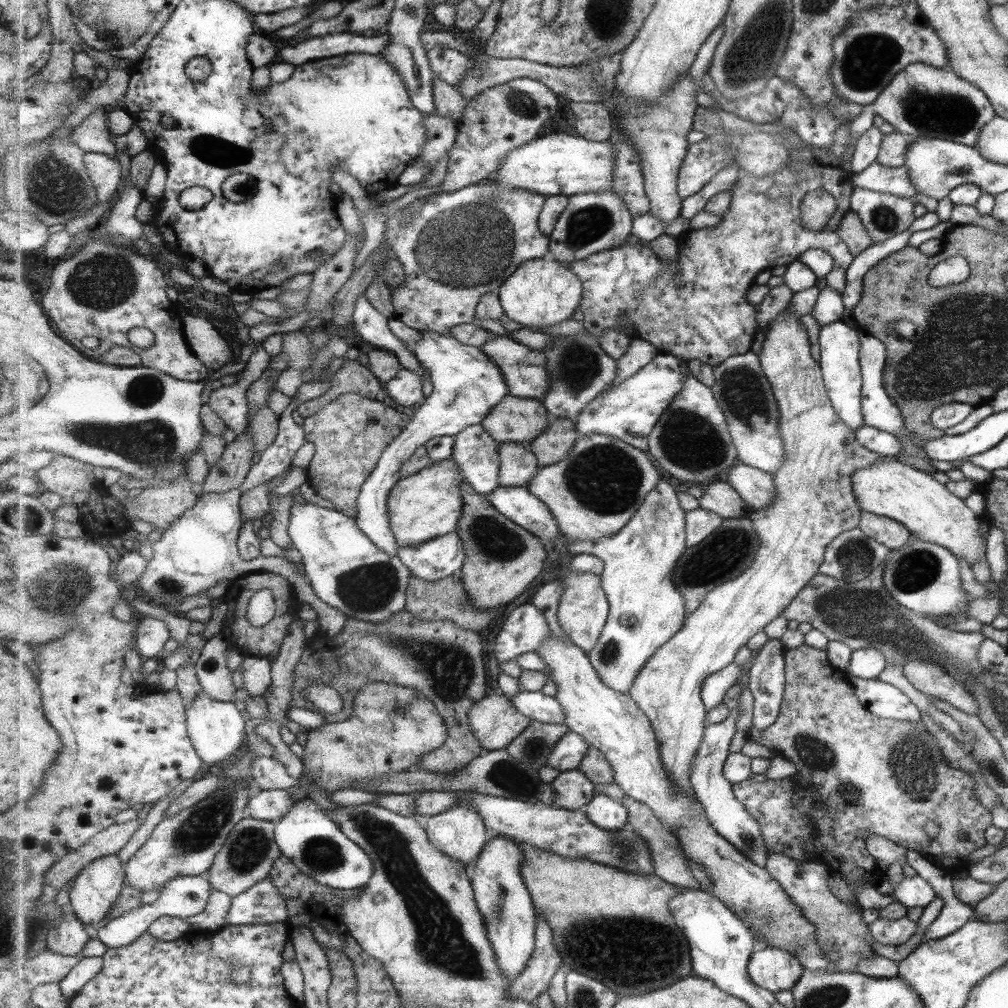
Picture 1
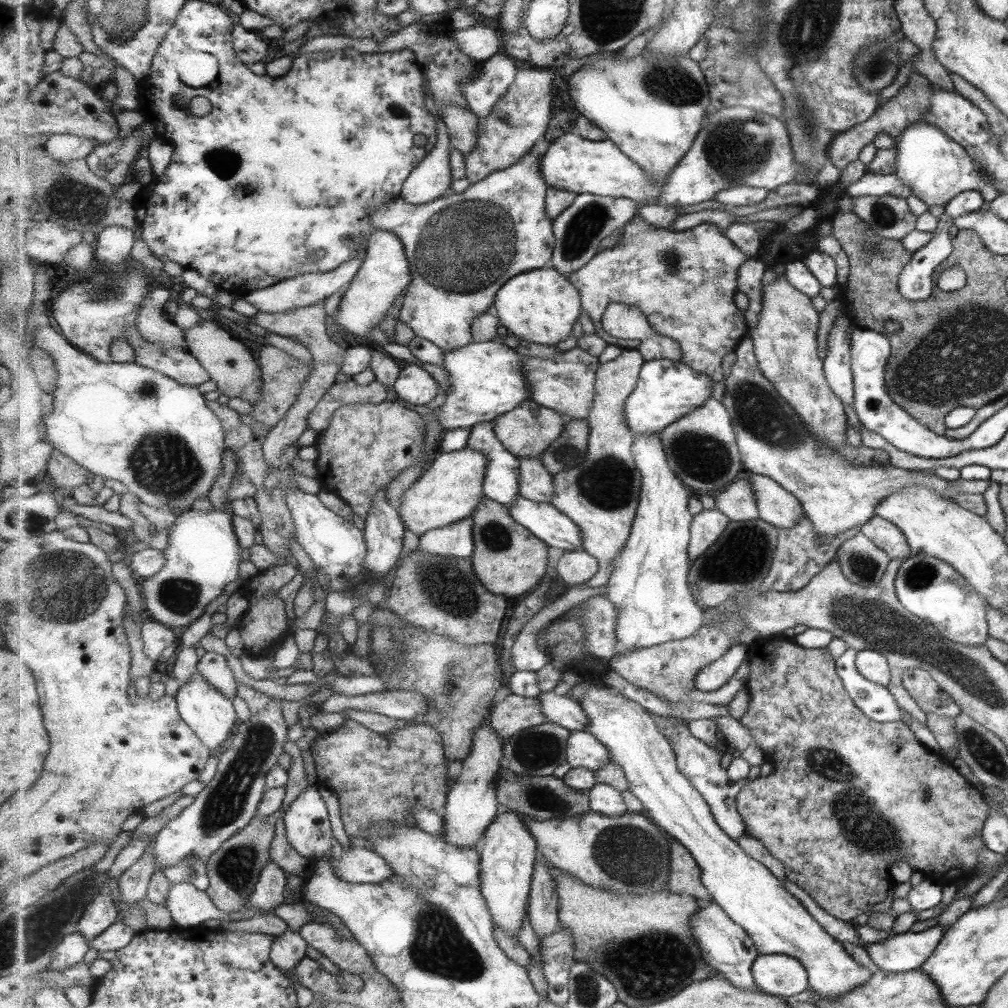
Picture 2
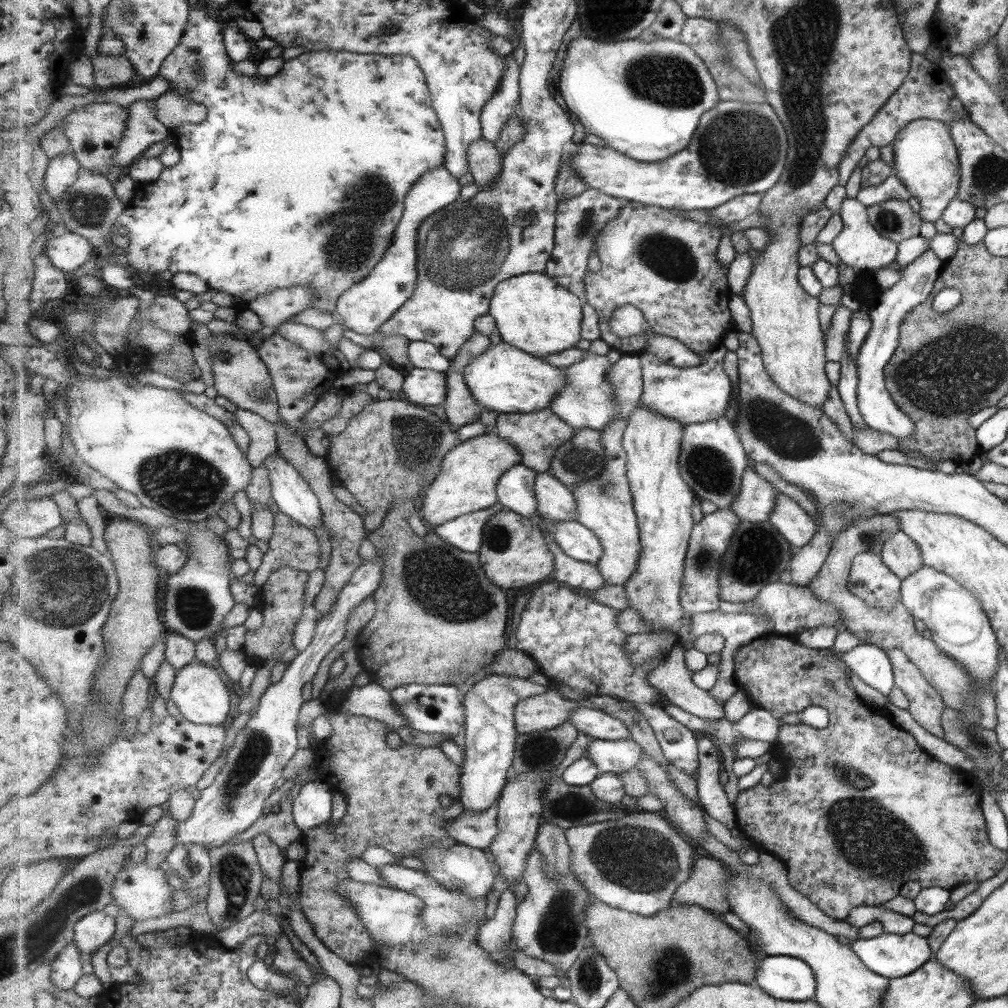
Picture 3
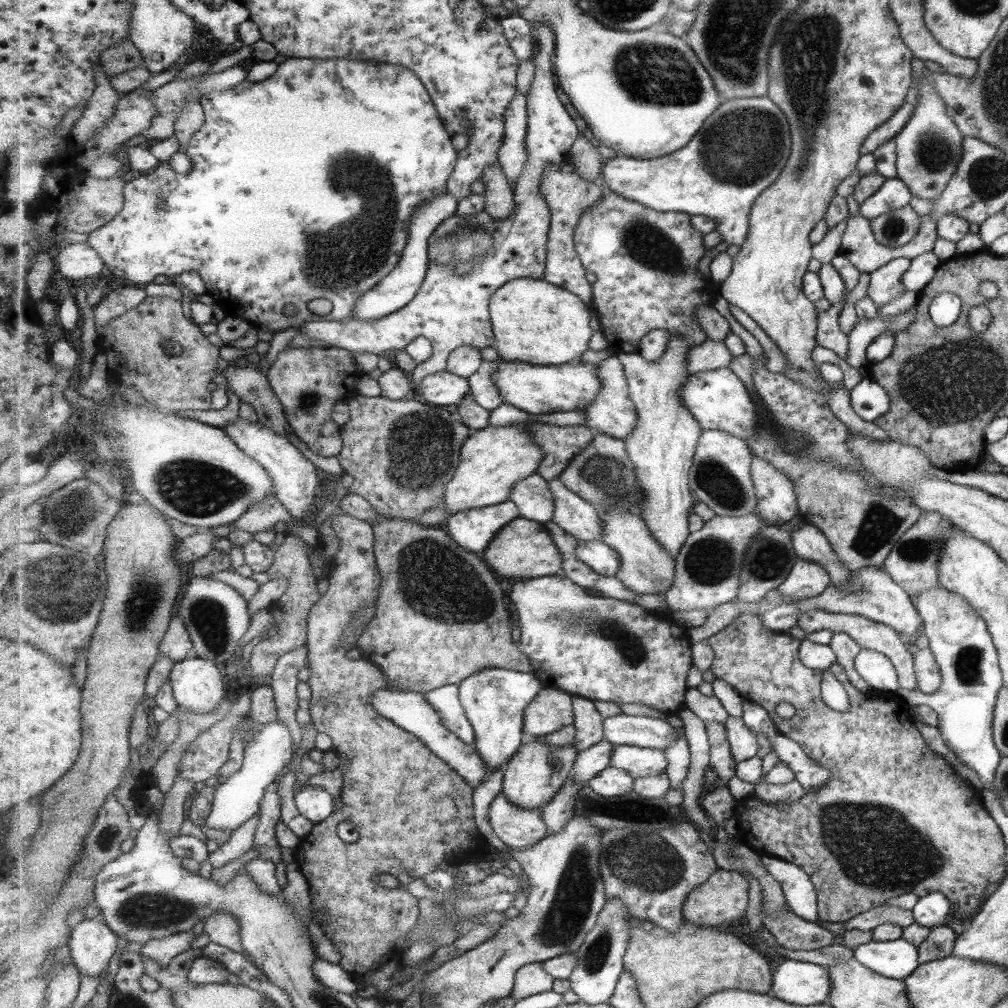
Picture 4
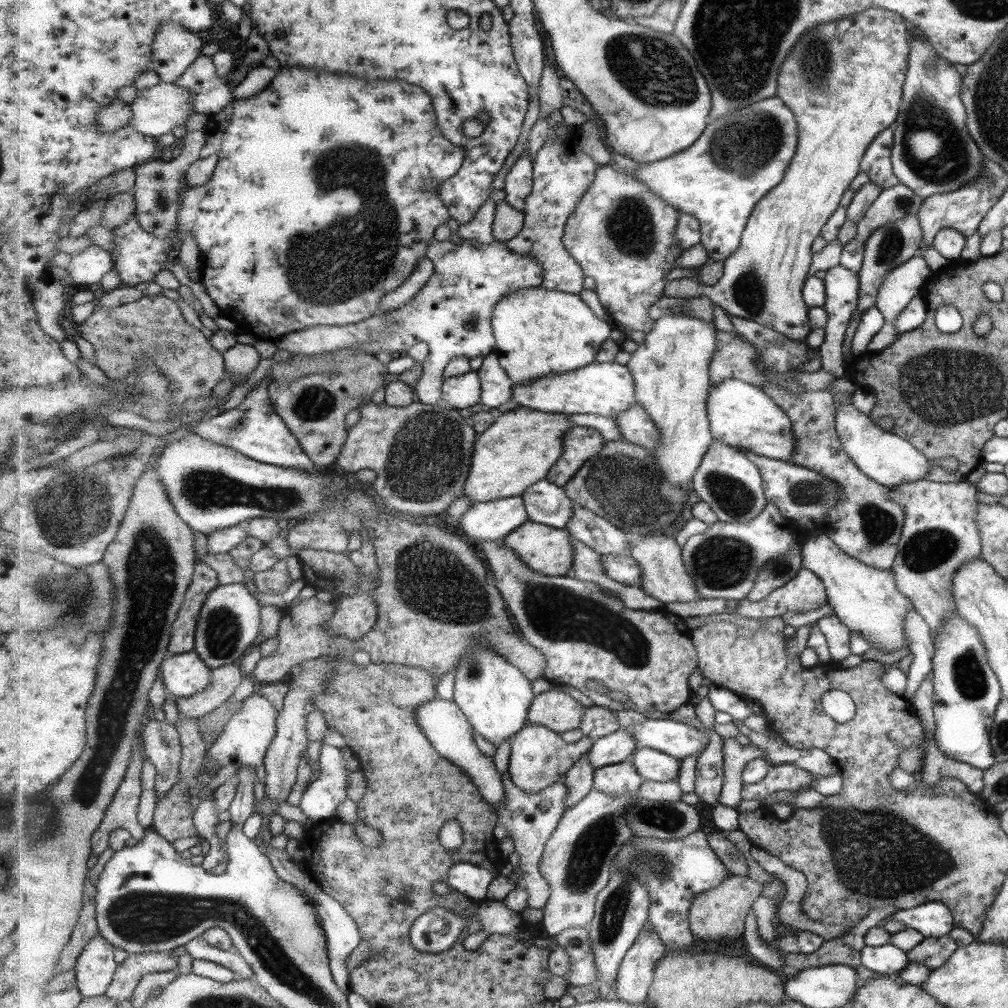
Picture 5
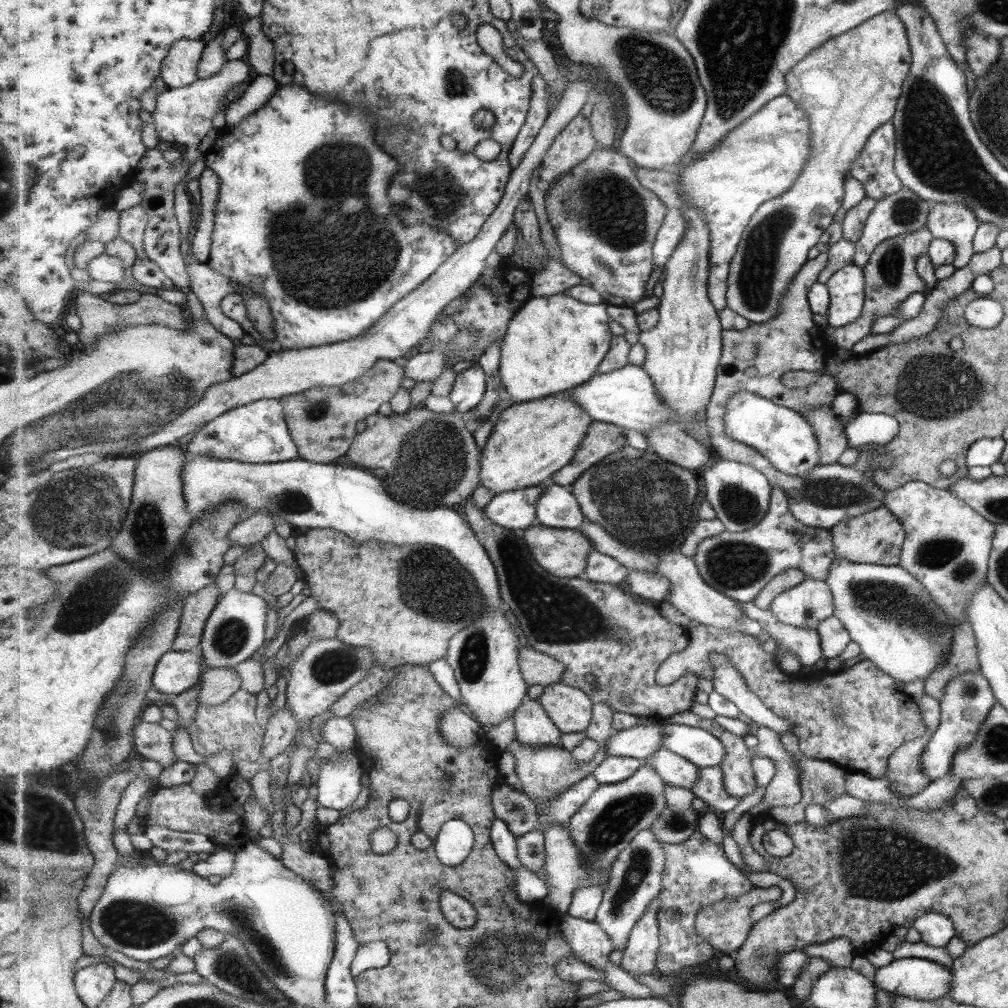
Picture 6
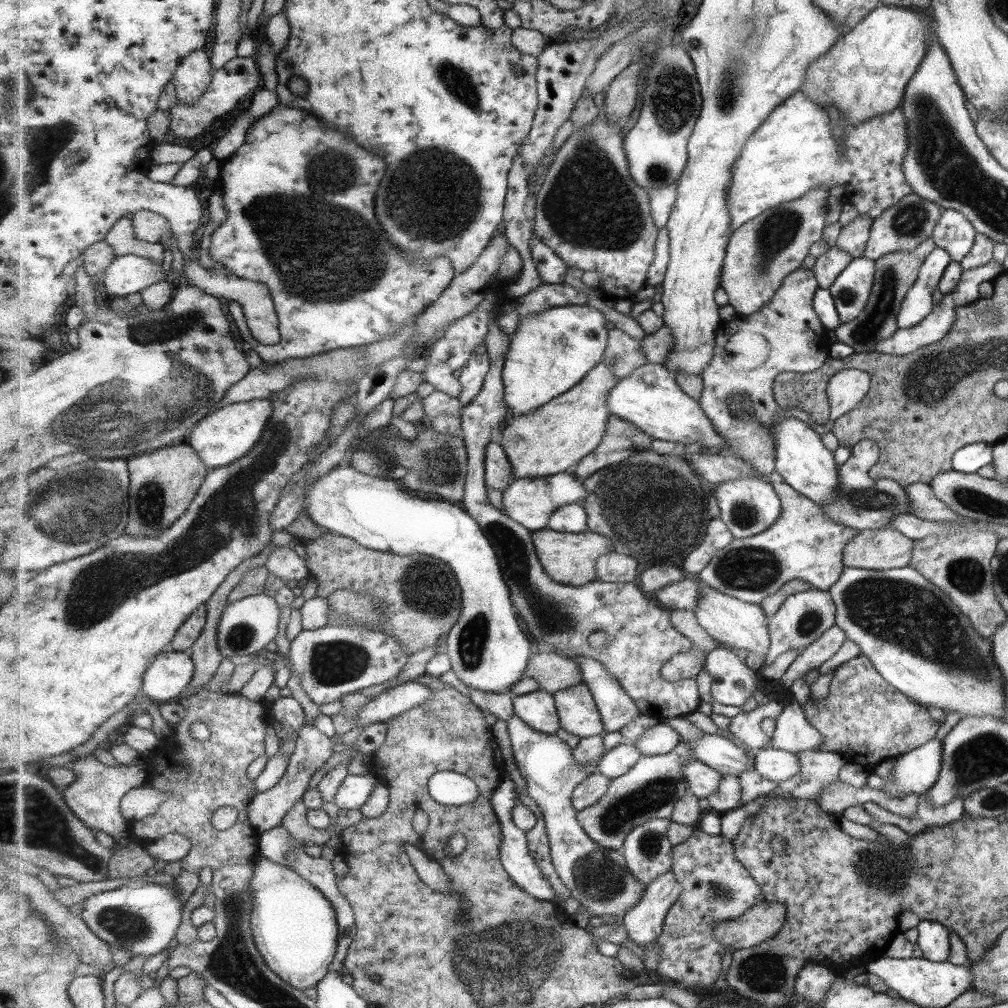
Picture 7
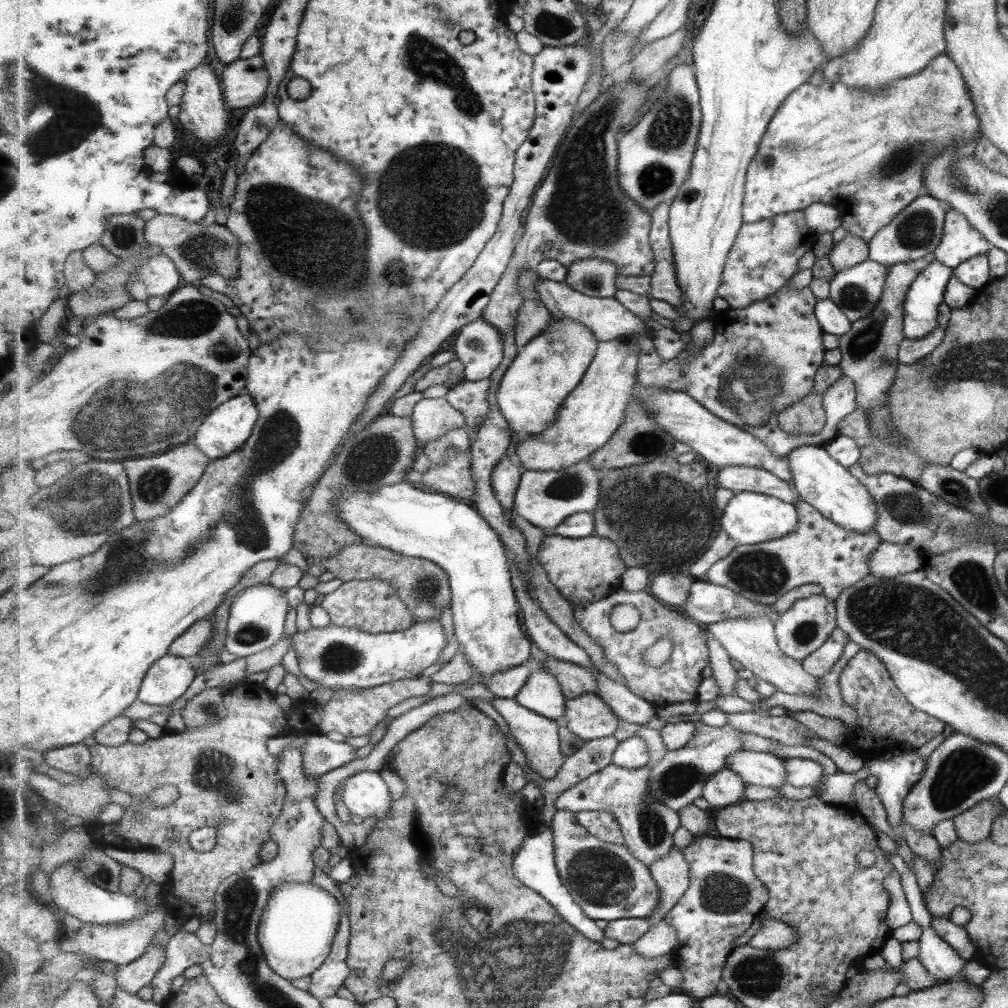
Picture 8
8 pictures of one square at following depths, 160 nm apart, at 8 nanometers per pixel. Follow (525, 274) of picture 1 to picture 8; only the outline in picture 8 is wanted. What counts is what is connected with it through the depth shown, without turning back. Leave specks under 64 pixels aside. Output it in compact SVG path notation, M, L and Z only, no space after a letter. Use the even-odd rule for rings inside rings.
M565 319L549 323L540 336L518 351L496 394L499 409L516 437L527 439L554 425L567 397L582 383L597 350L599 341L593 331L578 321Z

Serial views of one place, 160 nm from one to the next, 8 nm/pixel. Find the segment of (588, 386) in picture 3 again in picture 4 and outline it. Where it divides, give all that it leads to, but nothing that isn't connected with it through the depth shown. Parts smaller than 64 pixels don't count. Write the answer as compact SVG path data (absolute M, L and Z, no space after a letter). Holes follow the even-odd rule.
M611 356L606 358L599 366L599 374L604 380L603 386L602 390L598 392L595 403L583 410L587 414L588 424L585 425L591 427L595 432L603 432L618 439L625 439L636 430L638 423L637 409L633 400L630 399L630 384L626 377L624 364L618 356Z

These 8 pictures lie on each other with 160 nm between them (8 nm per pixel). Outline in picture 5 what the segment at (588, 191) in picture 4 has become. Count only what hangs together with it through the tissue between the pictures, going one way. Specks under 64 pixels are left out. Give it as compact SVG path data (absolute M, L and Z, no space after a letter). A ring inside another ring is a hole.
M571 127L566 132L566 138L566 141L553 139L545 143L544 147L539 151L534 164L534 189L531 196L527 198L525 226L513 240L508 241L508 246L519 256L526 256L526 254L534 256L534 259L543 269L543 279L545 280L542 288L551 291L569 292L580 296L585 288L586 273L575 260L575 257L571 256L566 245L563 244L563 235L566 231L566 222L569 215L574 212L577 203L582 199L583 193L587 192L587 189L595 180L599 164L583 150L578 129Z

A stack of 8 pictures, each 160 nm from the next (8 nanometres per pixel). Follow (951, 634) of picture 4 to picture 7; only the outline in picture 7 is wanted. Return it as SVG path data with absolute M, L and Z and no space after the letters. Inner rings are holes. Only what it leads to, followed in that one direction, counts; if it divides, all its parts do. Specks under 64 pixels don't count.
M933 738L923 747L898 755L889 770L887 780L868 771L865 789L883 791L889 797L911 794L923 796L939 776L942 750L941 741Z

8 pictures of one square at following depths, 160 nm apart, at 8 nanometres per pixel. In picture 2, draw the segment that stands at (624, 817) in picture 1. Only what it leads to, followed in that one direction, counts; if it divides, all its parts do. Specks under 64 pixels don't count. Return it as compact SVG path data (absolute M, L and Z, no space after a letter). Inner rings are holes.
M598 783L588 792L588 796L592 810L601 816L619 818L628 812L623 792L611 784Z

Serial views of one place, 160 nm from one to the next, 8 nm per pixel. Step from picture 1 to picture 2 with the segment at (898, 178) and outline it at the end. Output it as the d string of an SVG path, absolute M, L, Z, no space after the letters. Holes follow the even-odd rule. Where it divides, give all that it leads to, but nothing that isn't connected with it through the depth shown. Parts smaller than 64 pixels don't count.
M866 173L857 181L846 187L846 193L855 198L856 196L895 196L907 198L910 188L902 183L895 175Z

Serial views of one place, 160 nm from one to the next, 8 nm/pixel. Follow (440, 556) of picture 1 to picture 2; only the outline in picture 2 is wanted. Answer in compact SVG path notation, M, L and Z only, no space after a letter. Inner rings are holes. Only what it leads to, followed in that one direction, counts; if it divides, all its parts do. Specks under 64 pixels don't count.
M467 517L458 523L430 530L420 536L417 549L427 556L441 558L471 558L475 553L474 517Z

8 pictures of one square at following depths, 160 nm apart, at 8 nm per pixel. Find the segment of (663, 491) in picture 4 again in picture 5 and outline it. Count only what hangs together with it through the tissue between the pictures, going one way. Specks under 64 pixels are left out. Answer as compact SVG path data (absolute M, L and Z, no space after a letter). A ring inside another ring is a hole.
M667 314L655 321L645 344L638 346L627 366L638 382L639 405L658 424L662 443L653 450L666 480L680 487L691 485L705 455L716 441L707 412L712 391L711 363L717 352L716 324L689 314Z

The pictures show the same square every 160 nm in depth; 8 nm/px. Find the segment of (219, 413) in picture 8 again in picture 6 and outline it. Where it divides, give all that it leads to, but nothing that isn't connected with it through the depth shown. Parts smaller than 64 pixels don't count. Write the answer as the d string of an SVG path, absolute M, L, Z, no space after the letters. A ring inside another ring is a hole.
M263 399L225 412L199 430L188 443L192 456L210 456L247 464L277 463L299 459L298 444L288 428L281 400Z

